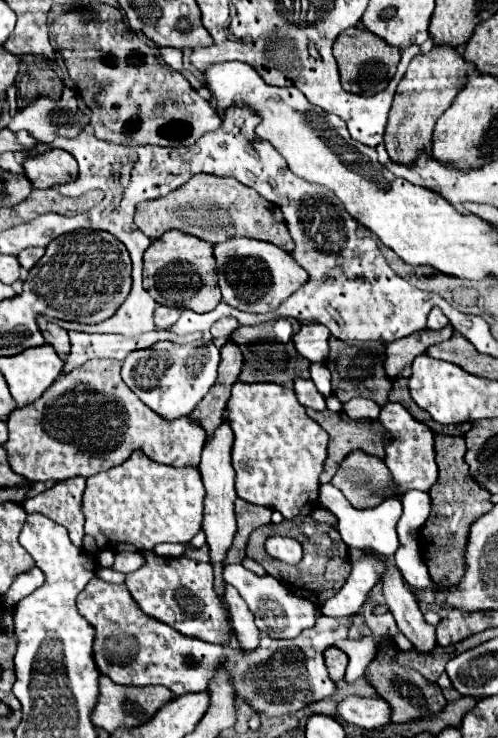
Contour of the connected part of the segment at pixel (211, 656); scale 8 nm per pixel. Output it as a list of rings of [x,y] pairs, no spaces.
[[[93,577],[85,591],[79,593],[77,597],[77,609],[79,613],[97,629],[97,641],[93,645],[95,653],[95,663],[103,675],[109,675],[115,683],[123,685],[165,685],[169,687],[175,695],[183,695],[189,691],[205,691],[209,687],[209,681],[213,681],[213,673],[217,673],[217,665],[225,667],[229,677],[233,677],[233,689],[237,689],[237,699],[247,701],[247,705],[255,713],[263,713],[267,717],[283,717],[289,715],[291,711],[303,709],[315,701],[329,699],[337,693],[337,685],[327,677],[325,661],[323,661],[323,651],[331,647],[333,643],[347,639],[349,631],[349,621],[355,615],[349,617],[325,617],[319,615],[317,625],[313,629],[305,629],[305,633],[297,635],[295,639],[271,639],[265,637],[261,639],[261,645],[249,653],[245,653],[239,647],[229,647],[229,645],[213,645],[207,641],[201,641],[197,637],[185,637],[183,633],[177,633],[173,627],[153,621],[151,617],[145,617],[141,613],[137,601],[133,601],[133,595],[129,593],[127,585],[113,585],[107,583],[99,577]]]

